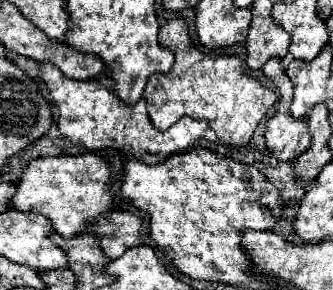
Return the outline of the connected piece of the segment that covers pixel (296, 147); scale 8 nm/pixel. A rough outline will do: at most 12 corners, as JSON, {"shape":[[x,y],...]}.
{"shape":[[290,113],[266,121],[266,145],[282,161],[312,141],[308,121]]}

